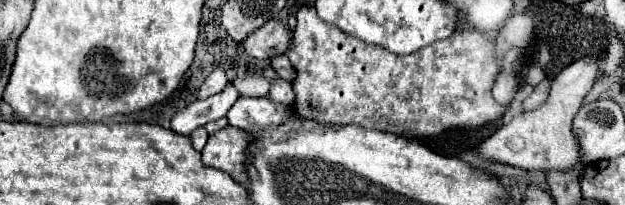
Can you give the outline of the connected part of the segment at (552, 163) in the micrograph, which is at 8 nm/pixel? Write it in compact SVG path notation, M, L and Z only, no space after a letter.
M581 58L561 70L553 82L549 98L535 110L517 114L511 122L501 126L493 136L483 140L475 154L487 162L499 162L513 168L541 168L541 170L567 170L575 164L583 164L579 158L579 144L573 138L571 122L583 104L583 98L599 78L597 60Z

